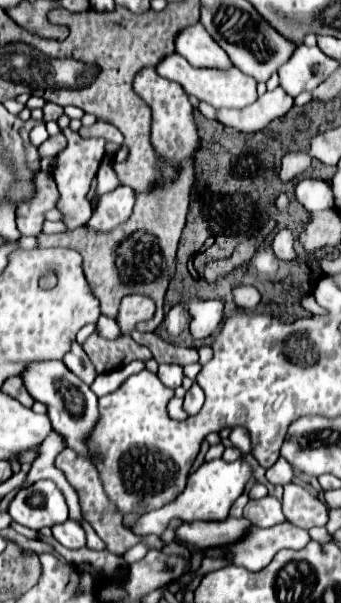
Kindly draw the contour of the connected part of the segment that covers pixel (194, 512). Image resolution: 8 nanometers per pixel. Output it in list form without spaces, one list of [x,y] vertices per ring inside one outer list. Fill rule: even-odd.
[[[222,458],[220,460],[212,460],[212,462],[204,462],[196,472],[192,472],[188,476],[188,484],[184,488],[184,492],[170,504],[152,510],[150,514],[146,514],[138,526],[134,528],[134,534],[144,536],[144,534],[162,534],[168,524],[178,518],[182,522],[196,522],[196,520],[226,520],[230,506],[234,504],[234,500],[244,492],[244,486],[248,482],[248,478],[252,476],[252,470],[248,466],[248,462],[244,458],[228,464]]]

